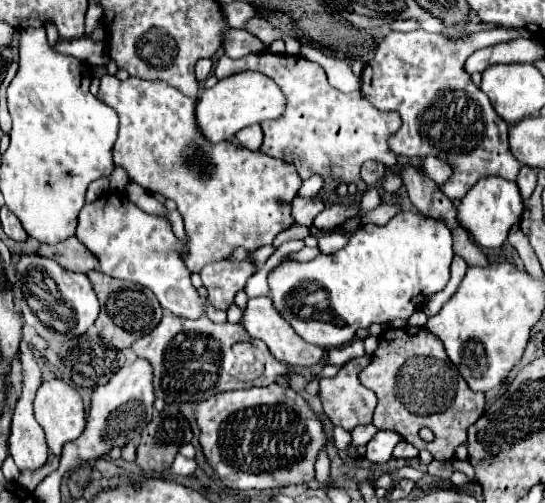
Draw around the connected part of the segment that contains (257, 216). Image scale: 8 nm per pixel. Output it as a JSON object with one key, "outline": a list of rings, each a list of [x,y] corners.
{"outline":[[[112,75],[102,77],[98,99],[112,107],[120,117],[118,141],[112,151],[114,165],[122,167],[132,183],[176,201],[188,239],[182,259],[190,273],[200,273],[200,269],[212,261],[232,259],[232,253],[238,247],[244,247],[246,253],[252,253],[262,245],[270,245],[280,231],[286,231],[294,225],[290,209],[292,199],[302,185],[294,165],[260,151],[250,151],[230,141],[210,143],[204,139],[196,123],[196,99],[182,95],[164,81],[146,81],[138,77],[118,81]]]}

